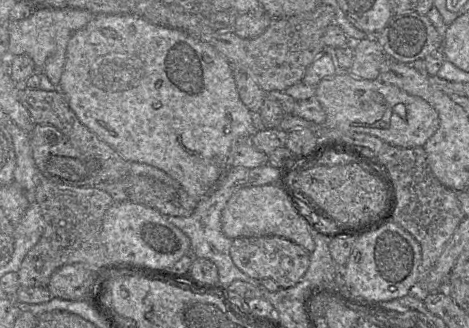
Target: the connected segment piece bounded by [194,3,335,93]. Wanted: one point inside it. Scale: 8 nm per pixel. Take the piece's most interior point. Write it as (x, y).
(278, 58)

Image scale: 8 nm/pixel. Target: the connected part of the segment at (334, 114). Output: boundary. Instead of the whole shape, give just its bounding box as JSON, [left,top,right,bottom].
[314,71,439,148]

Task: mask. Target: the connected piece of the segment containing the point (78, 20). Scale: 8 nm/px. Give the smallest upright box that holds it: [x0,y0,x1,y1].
[7,8,94,87]

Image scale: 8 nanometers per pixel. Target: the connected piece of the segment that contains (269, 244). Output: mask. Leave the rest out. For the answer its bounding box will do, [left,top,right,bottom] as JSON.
[230,236,310,288]

